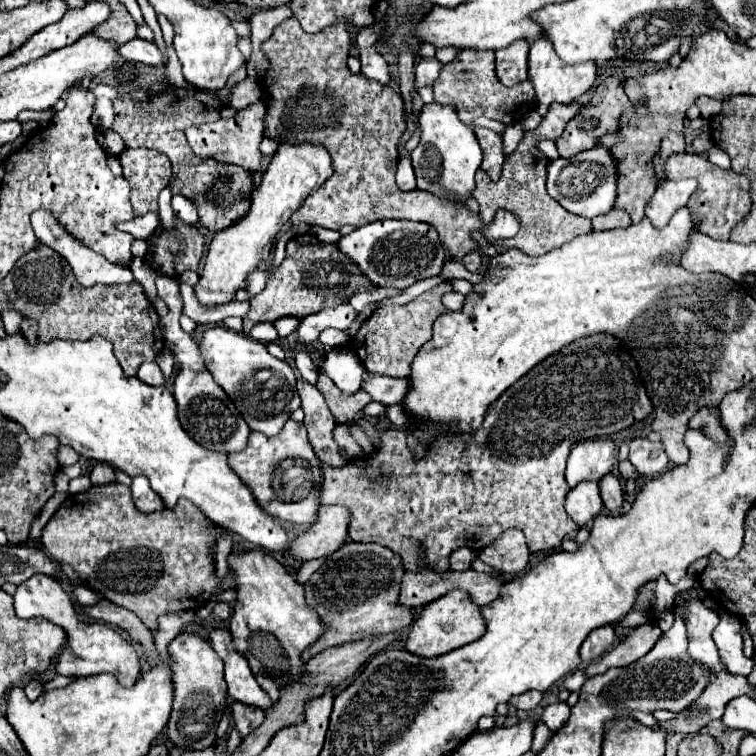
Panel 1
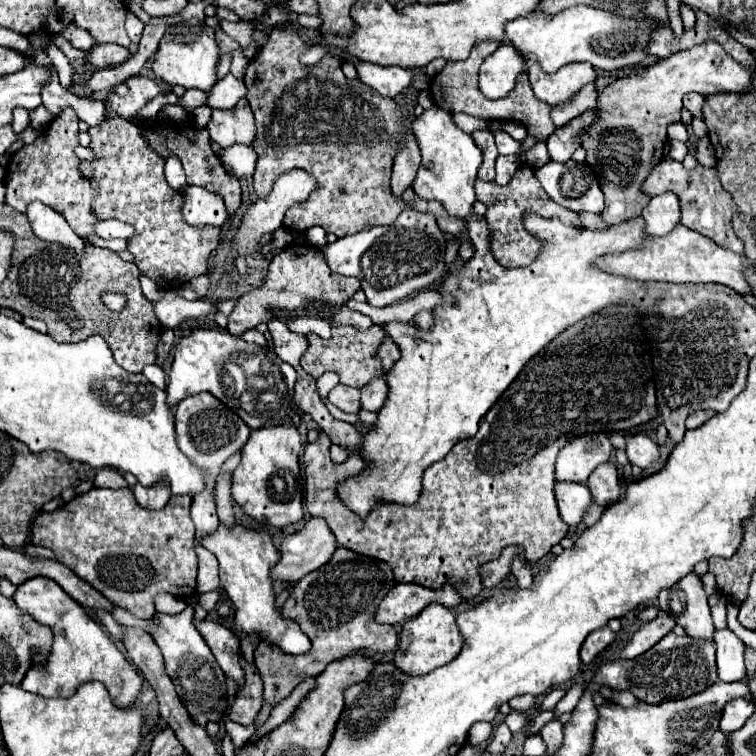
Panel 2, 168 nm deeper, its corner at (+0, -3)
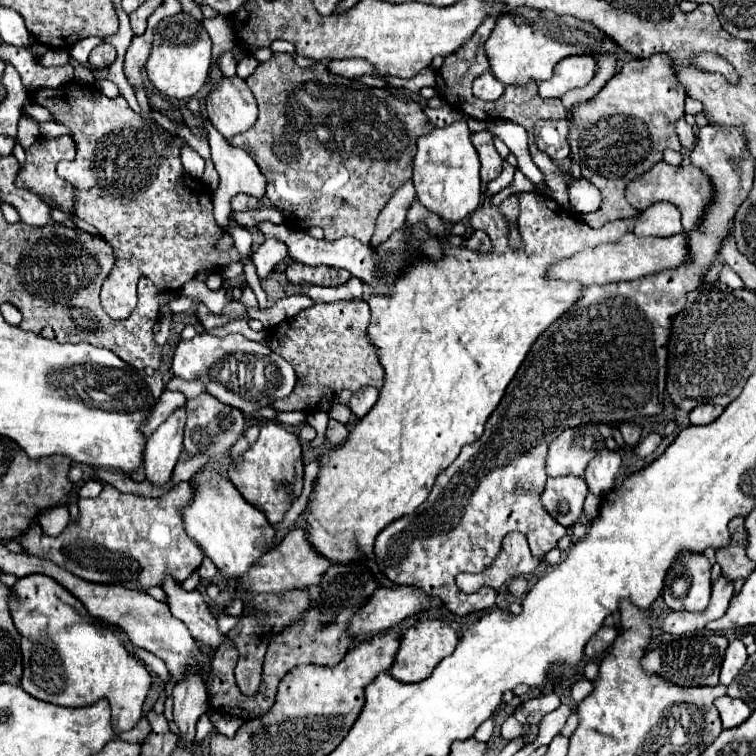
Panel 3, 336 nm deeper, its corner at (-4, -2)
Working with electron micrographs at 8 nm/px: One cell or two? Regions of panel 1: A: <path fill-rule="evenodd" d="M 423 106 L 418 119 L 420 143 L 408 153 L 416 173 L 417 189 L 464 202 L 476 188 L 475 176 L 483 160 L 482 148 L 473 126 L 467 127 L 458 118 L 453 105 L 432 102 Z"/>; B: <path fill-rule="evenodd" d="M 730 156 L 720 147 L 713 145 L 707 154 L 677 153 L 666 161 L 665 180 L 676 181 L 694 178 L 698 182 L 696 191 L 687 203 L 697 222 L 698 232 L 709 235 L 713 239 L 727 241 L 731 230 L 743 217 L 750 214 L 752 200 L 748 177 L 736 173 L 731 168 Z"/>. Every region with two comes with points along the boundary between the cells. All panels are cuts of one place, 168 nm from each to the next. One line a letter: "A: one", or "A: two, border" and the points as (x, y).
A: one
B: two, border (707, 154), (707, 158), (711, 162), (723, 168), (730, 168)

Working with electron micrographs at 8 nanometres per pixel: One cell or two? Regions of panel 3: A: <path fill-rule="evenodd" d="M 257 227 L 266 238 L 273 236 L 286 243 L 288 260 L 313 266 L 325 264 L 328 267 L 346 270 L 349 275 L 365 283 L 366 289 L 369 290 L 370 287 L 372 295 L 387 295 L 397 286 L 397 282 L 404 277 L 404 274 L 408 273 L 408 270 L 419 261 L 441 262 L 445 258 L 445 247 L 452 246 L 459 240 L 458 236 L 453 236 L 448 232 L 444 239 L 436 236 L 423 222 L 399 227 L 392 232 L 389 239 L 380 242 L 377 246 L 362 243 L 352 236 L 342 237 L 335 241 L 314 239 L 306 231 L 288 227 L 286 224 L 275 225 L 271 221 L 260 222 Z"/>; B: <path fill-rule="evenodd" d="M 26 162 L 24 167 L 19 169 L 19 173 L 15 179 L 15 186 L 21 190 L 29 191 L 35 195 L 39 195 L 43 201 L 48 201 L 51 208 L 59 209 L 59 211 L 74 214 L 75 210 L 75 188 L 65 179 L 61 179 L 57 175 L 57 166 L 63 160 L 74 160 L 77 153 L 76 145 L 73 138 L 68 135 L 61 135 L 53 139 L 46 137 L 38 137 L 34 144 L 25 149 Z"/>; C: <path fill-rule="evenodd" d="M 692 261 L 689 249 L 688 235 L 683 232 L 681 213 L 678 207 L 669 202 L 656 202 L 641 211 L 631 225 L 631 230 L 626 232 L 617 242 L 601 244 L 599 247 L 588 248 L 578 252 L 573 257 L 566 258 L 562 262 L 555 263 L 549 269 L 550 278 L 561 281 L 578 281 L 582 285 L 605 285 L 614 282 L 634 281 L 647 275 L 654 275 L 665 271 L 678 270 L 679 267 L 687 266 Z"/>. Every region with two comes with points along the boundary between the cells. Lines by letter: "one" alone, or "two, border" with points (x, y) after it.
A: one
B: one
C: two, border (631, 229), (638, 236), (667, 236), (676, 232), (682, 232)

